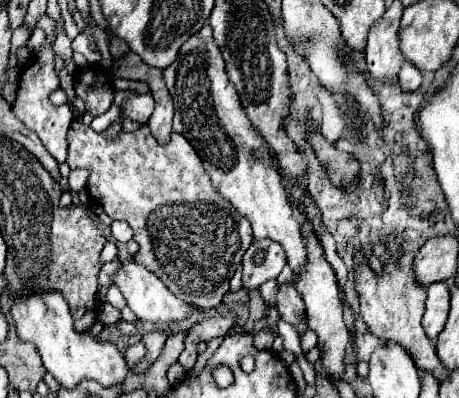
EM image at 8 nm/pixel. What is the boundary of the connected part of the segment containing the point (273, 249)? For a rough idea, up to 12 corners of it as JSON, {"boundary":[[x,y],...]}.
{"boundary":[[254,240],[244,254],[242,286],[256,290],[286,266],[284,248]]}

